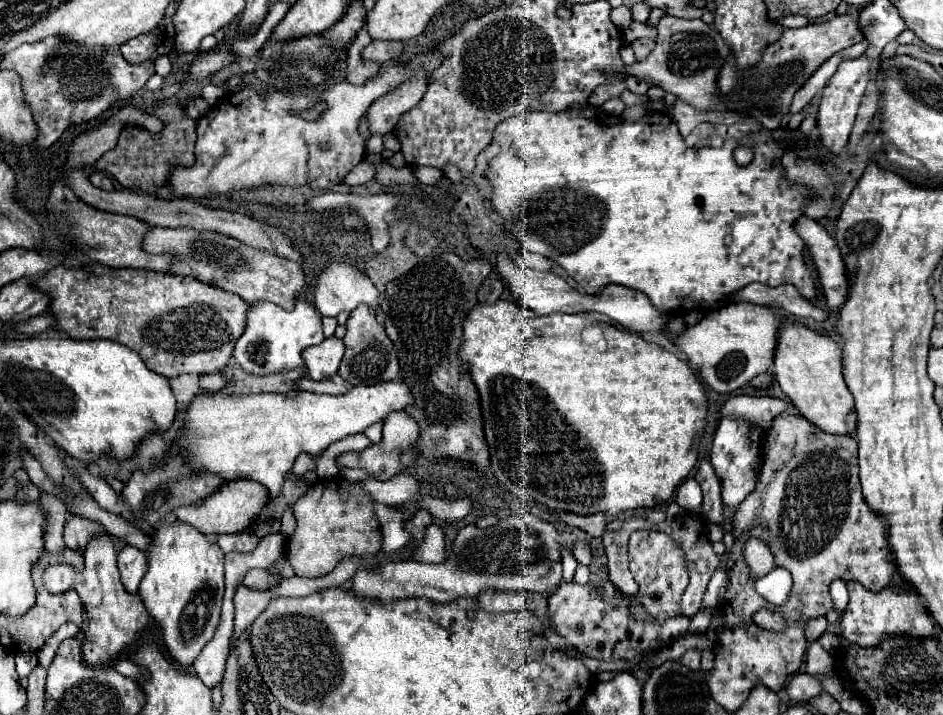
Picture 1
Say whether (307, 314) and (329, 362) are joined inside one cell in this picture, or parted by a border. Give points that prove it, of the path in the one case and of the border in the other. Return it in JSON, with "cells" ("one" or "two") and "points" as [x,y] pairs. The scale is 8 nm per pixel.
{"cells":"two","points":[[304,367],[302,353],[308,347],[320,344],[326,337]]}

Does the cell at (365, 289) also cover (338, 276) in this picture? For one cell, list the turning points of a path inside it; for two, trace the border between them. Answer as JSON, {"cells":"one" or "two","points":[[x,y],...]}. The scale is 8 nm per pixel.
{"cells":"one","points":[[351,284]]}

